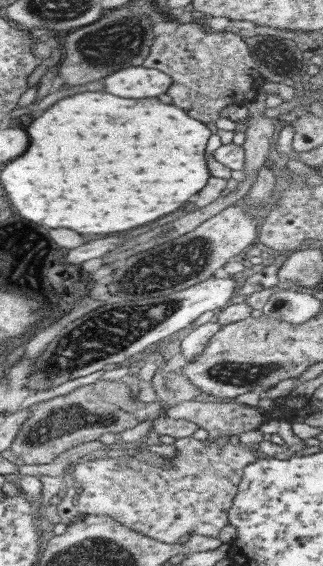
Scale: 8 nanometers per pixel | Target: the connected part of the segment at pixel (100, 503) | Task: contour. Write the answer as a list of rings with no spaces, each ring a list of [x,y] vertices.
[[[192,437],[176,439],[173,444],[177,450],[174,457],[162,457],[163,464],[146,464],[135,456],[128,456],[124,465],[116,465],[114,459],[98,459],[96,462],[84,462],[72,468],[73,480],[79,484],[76,498],[77,511],[82,515],[111,516],[118,524],[147,536],[159,540],[164,544],[176,543],[180,536],[198,534],[216,537],[224,526],[228,525],[227,510],[237,491],[237,484],[242,476],[244,465],[250,464],[257,458],[246,444],[232,444],[228,442],[222,447],[214,440],[195,440]]]

